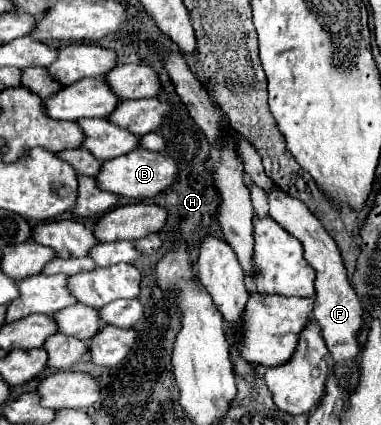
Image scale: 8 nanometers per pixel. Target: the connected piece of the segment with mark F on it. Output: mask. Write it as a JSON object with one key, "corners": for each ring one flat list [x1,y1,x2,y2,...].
{"corners":[[272,189,266,193,268,195,268,215,278,223,284,225,284,229,294,235,302,247,304,247,304,259,316,269,316,301,314,301,314,319,318,321,320,329,322,329,322,337,326,341,328,351,334,357,334,373,340,379,348,377,348,387,350,391,354,389,354,383,358,377,358,331,364,325,364,317,362,317,362,305,360,305,360,297,356,295,354,287,348,283,346,277,346,269,342,265,342,257,340,257,340,249,338,245,332,241,332,237,326,233,326,229,320,225,320,221,308,211,308,207,284,193,282,189]]}

